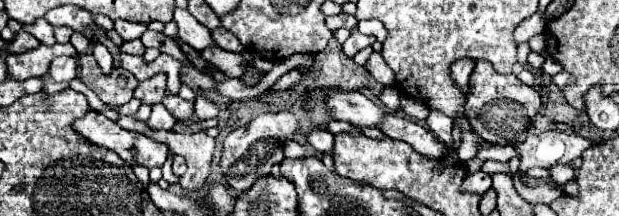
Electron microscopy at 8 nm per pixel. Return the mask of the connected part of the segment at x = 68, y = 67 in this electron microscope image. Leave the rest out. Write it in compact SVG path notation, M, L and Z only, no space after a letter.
M56 57L50 65L48 77L54 81L72 81L76 77L78 63L72 57Z

